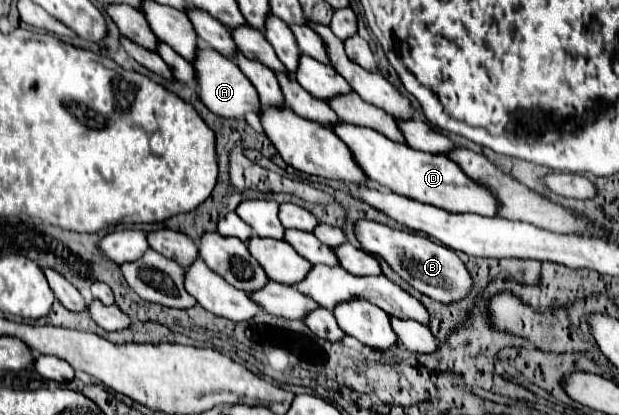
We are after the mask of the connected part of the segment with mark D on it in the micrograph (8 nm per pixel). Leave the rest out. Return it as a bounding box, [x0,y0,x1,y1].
[334,124,498,216]

